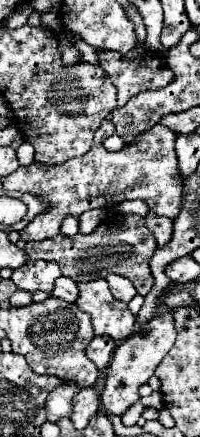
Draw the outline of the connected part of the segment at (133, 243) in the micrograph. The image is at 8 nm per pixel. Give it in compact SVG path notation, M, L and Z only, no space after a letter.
M117 215L115 219L101 223L93 233L75 237L67 237L63 233L57 233L51 239L45 239L41 243L27 243L25 253L29 259L43 259L43 261L55 261L61 267L61 273L65 277L71 277L77 283L83 281L95 281L105 279L109 273L123 275L133 281L139 295L147 295L153 287L153 277L149 271L149 259L155 253L157 243L155 237L151 237L151 231L145 227L143 217L139 215Z

